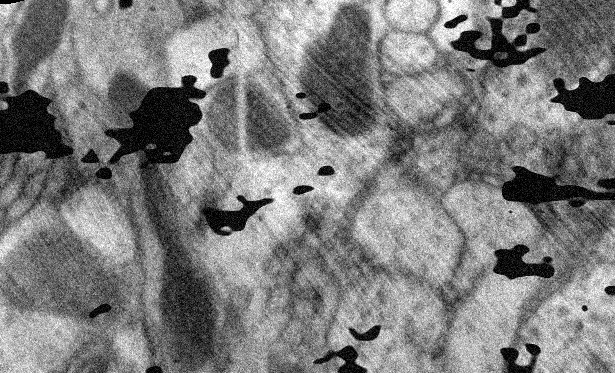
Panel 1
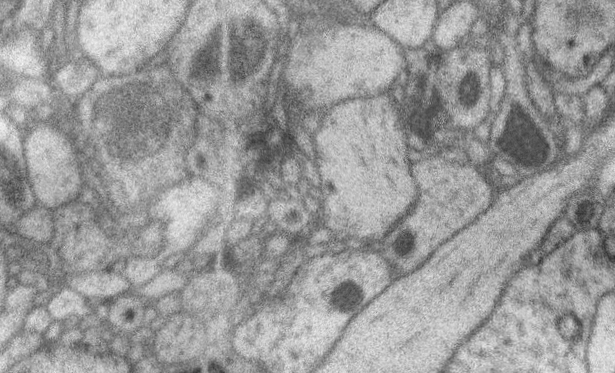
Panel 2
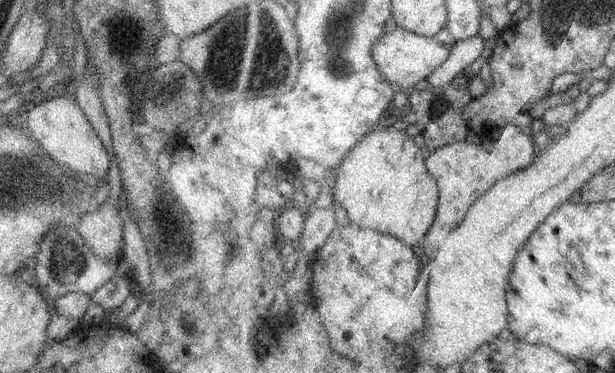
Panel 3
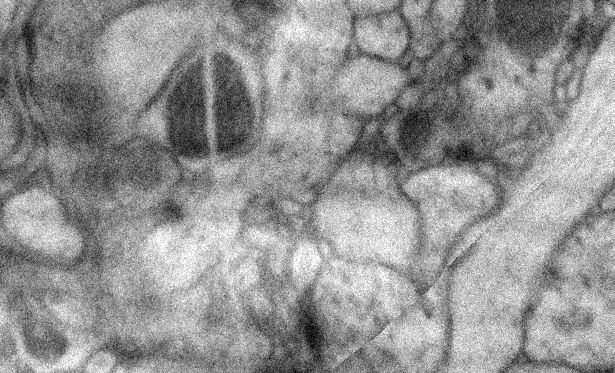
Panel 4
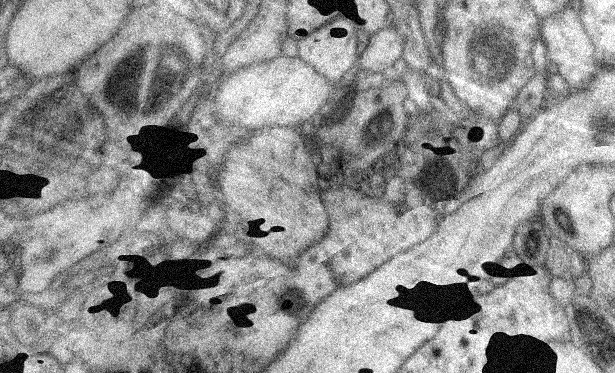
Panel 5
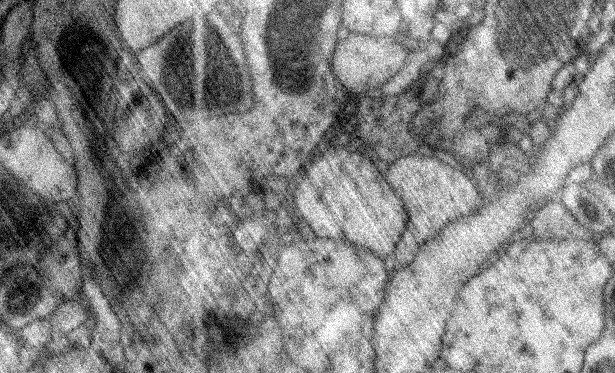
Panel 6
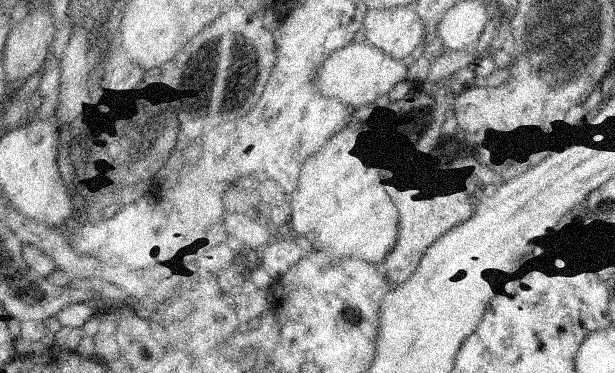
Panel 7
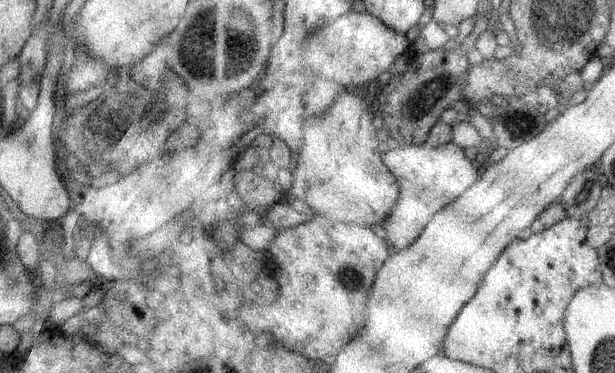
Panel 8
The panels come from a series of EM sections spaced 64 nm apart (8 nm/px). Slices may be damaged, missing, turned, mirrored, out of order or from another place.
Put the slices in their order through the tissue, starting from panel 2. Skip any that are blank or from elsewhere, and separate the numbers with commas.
2, 5, 8, 7, 4, 3, 6, 1

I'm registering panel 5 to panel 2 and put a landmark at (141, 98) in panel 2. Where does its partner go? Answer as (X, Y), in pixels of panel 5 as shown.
(53, 118)

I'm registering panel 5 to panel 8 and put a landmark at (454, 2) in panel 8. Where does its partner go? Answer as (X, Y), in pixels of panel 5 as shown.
(386, 42)

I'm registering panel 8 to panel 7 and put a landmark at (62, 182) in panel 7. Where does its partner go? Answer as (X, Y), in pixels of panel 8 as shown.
(62, 180)

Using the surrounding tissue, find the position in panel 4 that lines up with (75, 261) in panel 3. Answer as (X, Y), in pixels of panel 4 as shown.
(52, 342)

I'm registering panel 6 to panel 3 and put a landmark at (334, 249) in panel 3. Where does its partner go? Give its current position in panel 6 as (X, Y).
(294, 260)

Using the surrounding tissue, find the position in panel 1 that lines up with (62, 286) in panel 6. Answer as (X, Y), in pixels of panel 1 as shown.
(131, 354)

